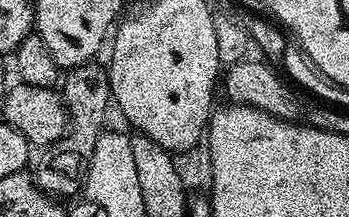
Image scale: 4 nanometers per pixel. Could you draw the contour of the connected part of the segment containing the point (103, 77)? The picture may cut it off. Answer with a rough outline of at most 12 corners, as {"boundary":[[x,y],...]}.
{"boundary":[[78,65],[60,89],[68,128],[36,172],[77,198],[112,113],[110,74]]}

